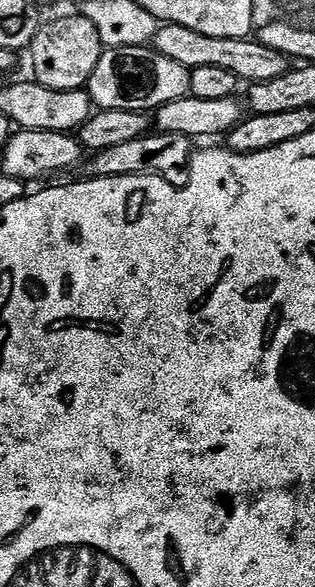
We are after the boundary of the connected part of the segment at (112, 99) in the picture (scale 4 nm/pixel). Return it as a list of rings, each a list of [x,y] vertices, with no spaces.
[[[139,45],[121,49],[105,48],[103,55],[98,59],[98,67],[94,67],[94,75],[90,75],[86,88],[92,97],[93,106],[101,109],[129,109],[142,113],[161,109],[166,103],[174,103],[174,99],[189,96],[191,74],[192,70],[182,67],[182,63],[166,59],[166,55],[156,52],[152,47]]]

